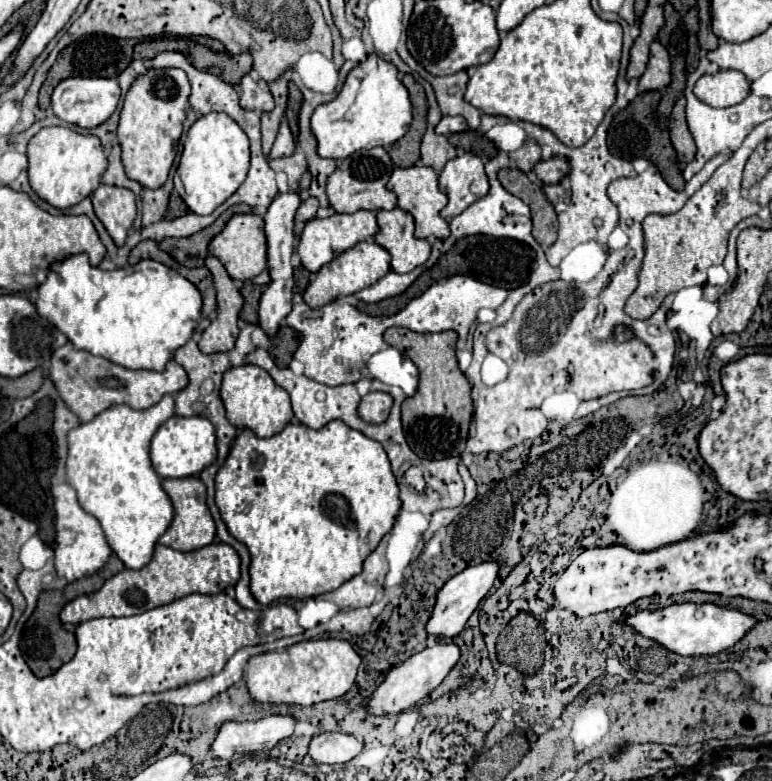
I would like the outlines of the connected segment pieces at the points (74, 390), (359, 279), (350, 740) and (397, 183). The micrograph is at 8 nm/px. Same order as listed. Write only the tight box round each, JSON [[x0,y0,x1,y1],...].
[[48,342,188,422],[304,242,390,308],[308,732,364,764],[386,166,448,238]]

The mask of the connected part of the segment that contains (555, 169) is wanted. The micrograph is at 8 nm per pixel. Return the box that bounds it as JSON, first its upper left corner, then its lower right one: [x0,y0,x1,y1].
[534,156,570,184]

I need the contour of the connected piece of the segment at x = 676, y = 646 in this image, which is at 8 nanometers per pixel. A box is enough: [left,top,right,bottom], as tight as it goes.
[624,602,756,656]

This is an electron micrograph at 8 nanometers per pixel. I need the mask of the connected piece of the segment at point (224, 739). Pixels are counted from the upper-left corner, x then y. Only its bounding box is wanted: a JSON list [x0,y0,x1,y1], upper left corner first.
[210,716,292,758]

